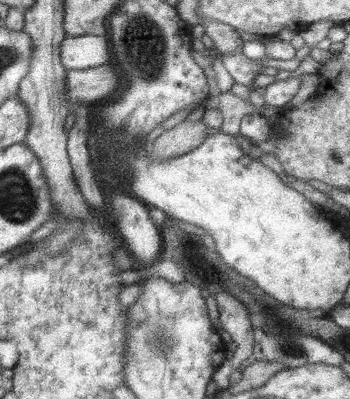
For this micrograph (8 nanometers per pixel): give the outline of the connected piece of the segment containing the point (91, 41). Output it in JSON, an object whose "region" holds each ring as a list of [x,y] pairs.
{"region":[[[66,35],[60,44],[62,65],[67,70],[84,70],[112,62],[110,40],[106,35]]]}

